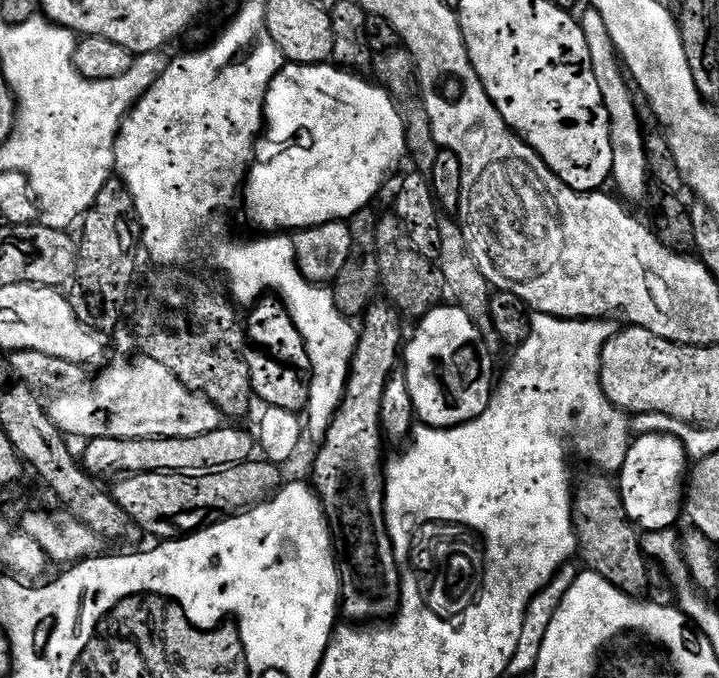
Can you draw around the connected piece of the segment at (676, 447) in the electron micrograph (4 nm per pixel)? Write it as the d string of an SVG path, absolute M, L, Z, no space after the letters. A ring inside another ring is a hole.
M646 434L645 436L636 436L629 443L626 462L618 473L618 487L626 514L641 533L667 532L677 527L676 519L682 516L682 509L686 504L686 477L689 472L688 455L682 444L673 436Z

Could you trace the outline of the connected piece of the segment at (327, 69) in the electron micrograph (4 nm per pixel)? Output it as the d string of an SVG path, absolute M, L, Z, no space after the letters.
M291 62L285 63L284 67L281 68L279 74L275 76L274 79L270 82L270 90L266 94L266 102L264 103L264 122L266 125L266 136L268 132L268 136L273 140L276 144L289 144L289 148L285 150L285 152L276 152L272 157L269 158L268 164L259 164L259 162L253 163L251 165L250 171L246 177L246 183L242 188L242 204L244 200L244 204L248 207L248 212L253 216L254 219L257 220L258 223L261 224L265 229L263 230L268 234L276 234L281 230L288 230L284 228L292 228L291 230L299 230L302 228L313 228L314 226L318 226L319 224L325 224L326 222L330 222L331 220L343 220L347 221L349 218L356 215L356 213L361 212L363 208L369 207L373 202L372 199L375 198L376 195L380 192L380 187L384 184L384 179L387 178L388 175L392 172L392 167L395 166L396 163L399 162L400 159L405 159L406 156L406 145L404 143L404 123L402 122L402 118L400 117L400 112L396 108L396 103L392 100L392 96L388 93L385 88L381 88L379 83L373 82L371 79L363 80L363 75L357 74L352 70L345 70L343 67L337 66L332 62L325 62L322 64L294 64Z

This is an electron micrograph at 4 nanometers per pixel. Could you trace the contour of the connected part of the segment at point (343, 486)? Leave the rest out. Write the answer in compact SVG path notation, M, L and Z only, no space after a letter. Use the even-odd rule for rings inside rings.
M373 302L369 304L367 312L362 317L364 329L361 327L356 341L356 352L352 355L352 365L348 371L348 385L344 391L344 397L340 403L340 409L336 411L336 417L332 419L332 425L326 430L323 440L319 441L316 452L316 461L312 464L312 480L314 491L320 498L320 505L324 508L324 517L328 520L328 528L332 531L332 542L336 550L336 567L340 569L340 602L342 612L349 621L352 622L384 622L389 619L401 607L400 591L400 567L397 564L398 554L392 549L392 539L388 536L388 527L384 521L384 481L382 475L382 460L380 464L380 440L382 441L382 429L380 427L380 415L382 414L382 394L390 386L388 380L392 376L392 371L397 371L398 365L402 360L402 340L400 344L400 323L402 317L391 304L387 302Z

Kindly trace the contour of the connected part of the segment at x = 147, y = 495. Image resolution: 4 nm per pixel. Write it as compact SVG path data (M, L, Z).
M253 458L245 462L245 464L232 464L229 468L217 468L210 472L202 472L199 474L189 474L187 472L143 472L137 476L126 476L117 479L115 483L111 485L110 491L113 498L118 502L118 506L122 506L122 510L126 510L126 514L130 514L130 518L134 518L134 522L140 527L141 533L147 534L148 532L152 536L156 536L164 528L164 523L169 520L174 527L177 528L177 533L191 534L193 532L200 531L201 528L207 528L209 524L217 524L220 520L228 519L230 514L239 514L241 512L247 512L249 508L254 508L258 504L263 504L266 500L271 500L282 487L282 479L280 480L281 469L275 464L271 464L269 460L263 458Z

